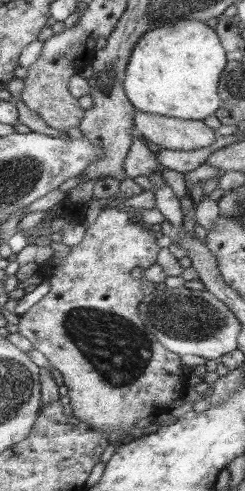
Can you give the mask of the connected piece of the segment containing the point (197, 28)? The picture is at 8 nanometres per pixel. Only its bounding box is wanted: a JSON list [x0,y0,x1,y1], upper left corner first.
[123,19,225,121]

